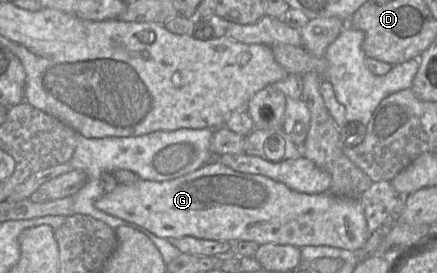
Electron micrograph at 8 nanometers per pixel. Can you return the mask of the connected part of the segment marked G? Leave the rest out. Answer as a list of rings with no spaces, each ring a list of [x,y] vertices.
[[[209,161],[196,171],[169,181],[139,179],[133,184],[118,184],[110,193],[103,194],[95,207],[100,211],[135,223],[163,239],[191,236],[220,242],[254,241],[259,245],[330,246],[348,251],[360,249],[369,238],[363,206],[357,198],[341,198],[328,192],[304,194],[283,183],[259,174],[235,171],[219,161]]]

